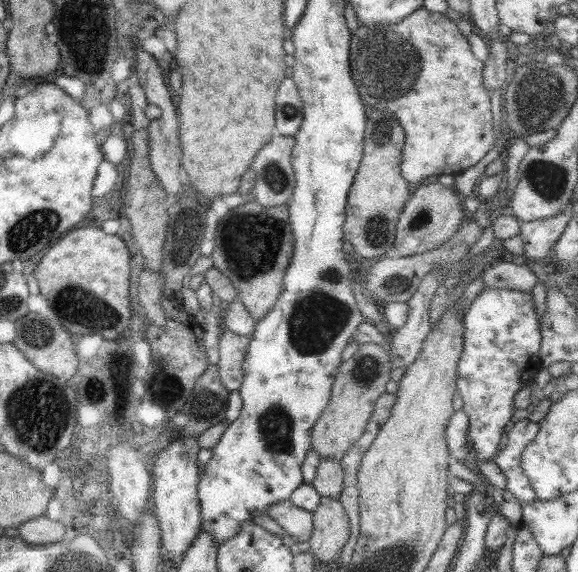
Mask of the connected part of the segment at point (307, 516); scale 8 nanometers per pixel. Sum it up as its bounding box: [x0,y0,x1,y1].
[266,500,312,546]

